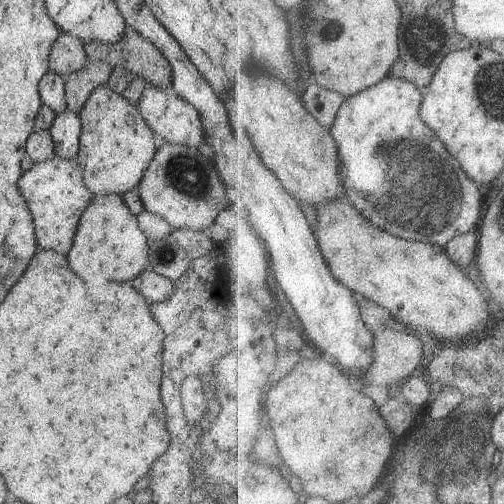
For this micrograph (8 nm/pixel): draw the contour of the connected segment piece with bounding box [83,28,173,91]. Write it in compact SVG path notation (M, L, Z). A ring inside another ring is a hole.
M126 28L123 37L114 44L107 45L106 43L99 43L92 41L83 45L86 54L92 61L102 61L108 63L111 67L122 67L138 76L143 77L148 84L157 90L170 90L173 87L172 69L166 57L139 32L134 29Z

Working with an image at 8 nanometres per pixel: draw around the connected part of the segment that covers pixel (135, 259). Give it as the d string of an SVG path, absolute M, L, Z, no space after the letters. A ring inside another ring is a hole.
M121 195L94 196L80 217L73 244L66 256L68 264L82 280L86 280L90 290L100 290L100 286L104 286L102 280L130 282L142 271L150 270L150 242L138 226L137 215L130 212Z

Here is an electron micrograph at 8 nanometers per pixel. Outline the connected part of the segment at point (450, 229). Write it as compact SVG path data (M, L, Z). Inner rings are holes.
M392 74L386 77L382 82L368 87L356 96L350 97L340 109L336 124L331 129L334 138L337 140L341 152L342 162L342 178L345 189L347 190L347 198L352 201L358 210L369 218L375 225L382 228L383 231L408 239L409 241L424 241L439 244L446 247L449 242L456 239L457 236L479 231L480 224L484 219L484 190L476 180L474 180L466 169L462 166L461 161L457 157L450 154L450 149L446 146L441 136L423 119L421 108L425 101L425 90L421 89L411 80L394 77Z

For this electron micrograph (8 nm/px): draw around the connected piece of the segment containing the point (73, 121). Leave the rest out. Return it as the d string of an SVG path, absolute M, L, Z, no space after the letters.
M72 111L58 113L50 125L51 141L55 156L63 159L76 159L79 151L81 120Z

